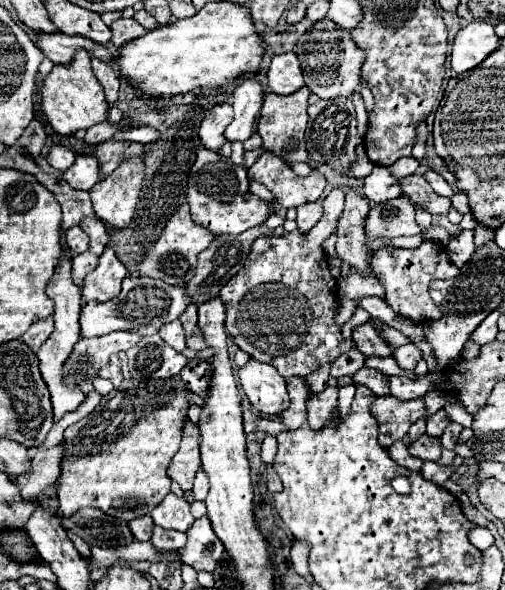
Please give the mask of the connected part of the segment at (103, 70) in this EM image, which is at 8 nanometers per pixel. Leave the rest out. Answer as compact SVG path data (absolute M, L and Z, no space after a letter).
M91 58L91 68L93 68L97 80L101 82L101 86L105 88L107 104L113 106L117 102L117 94L119 94L119 86L121 86L121 80L117 76L117 68L109 66L97 58Z

